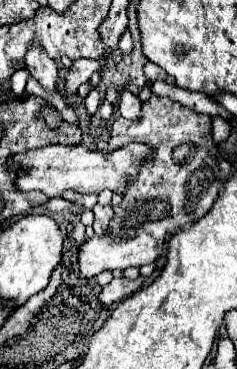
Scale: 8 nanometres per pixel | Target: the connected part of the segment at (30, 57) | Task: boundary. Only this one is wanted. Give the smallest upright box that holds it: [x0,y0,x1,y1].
[24,44,58,90]

